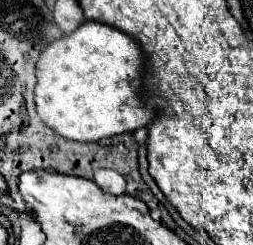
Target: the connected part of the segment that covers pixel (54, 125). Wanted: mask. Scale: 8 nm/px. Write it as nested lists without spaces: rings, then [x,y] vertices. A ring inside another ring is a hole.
[[[84,22],[72,34],[46,44],[40,50],[40,58],[36,62],[38,84],[34,90],[36,112],[42,122],[56,134],[74,142],[98,142],[102,138],[146,128],[152,122],[152,108],[144,104],[140,98],[140,88],[132,82],[140,80],[142,74],[142,52],[136,44],[138,42],[128,34],[100,22]]]

